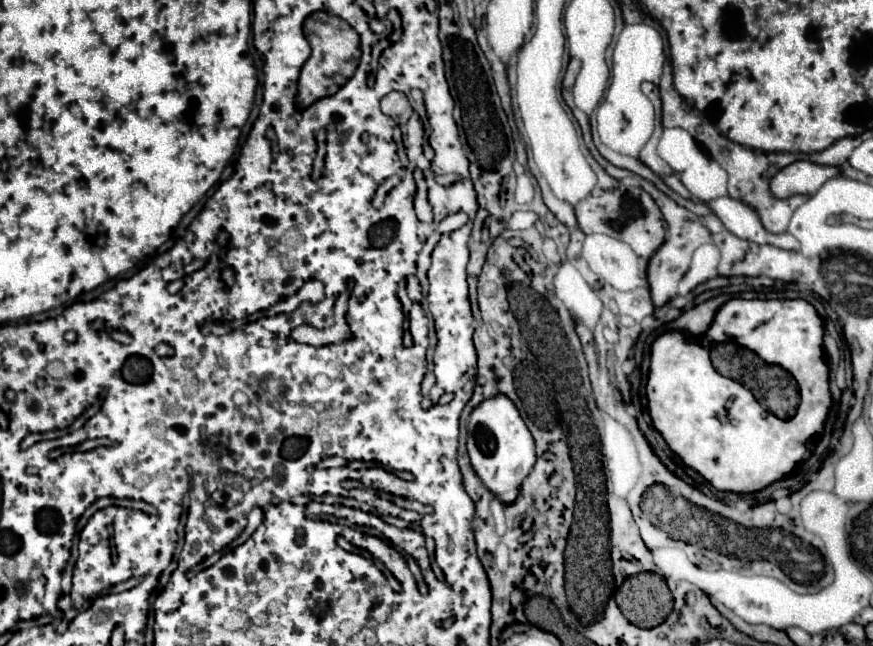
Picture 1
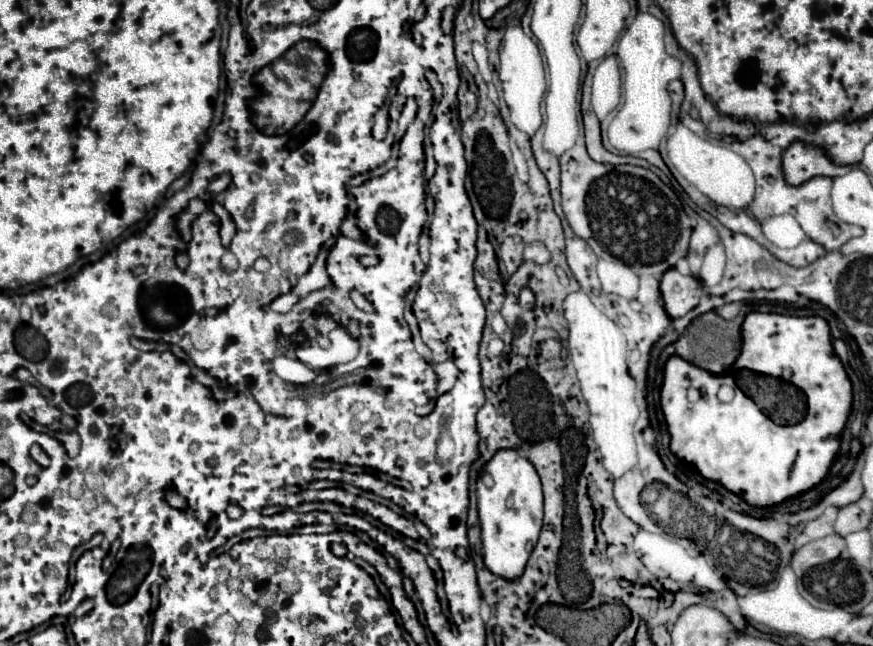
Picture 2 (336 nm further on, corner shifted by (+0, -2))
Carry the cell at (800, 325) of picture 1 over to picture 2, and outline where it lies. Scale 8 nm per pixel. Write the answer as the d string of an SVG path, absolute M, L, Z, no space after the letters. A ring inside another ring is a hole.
M747 314L741 330L743 348L739 368L797 384L807 397L807 414L799 424L779 426L735 386L731 376L715 376L671 356L665 364L661 410L671 432L671 452L693 464L703 478L723 484L751 506L773 506L817 486L829 472L839 438L851 412L851 380L831 346L829 326L819 316ZM723 384L735 390L735 398L723 404L717 392Z

